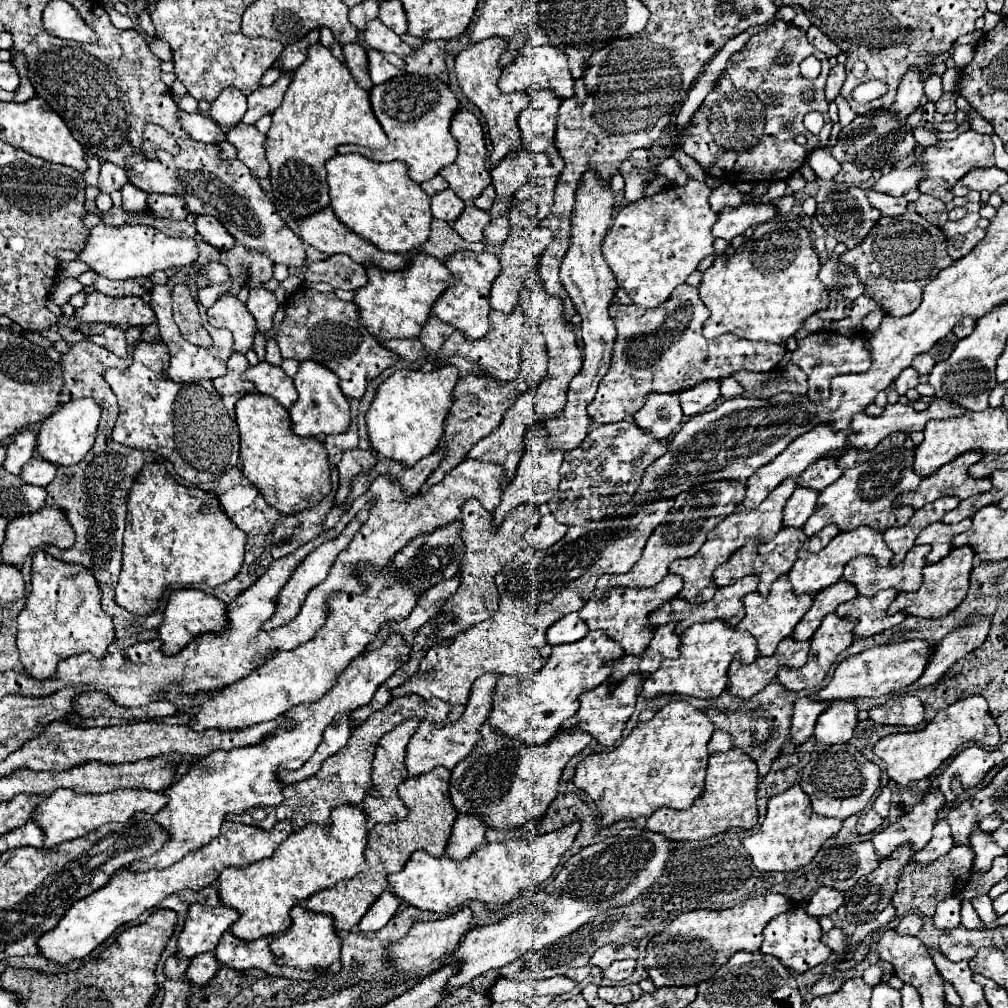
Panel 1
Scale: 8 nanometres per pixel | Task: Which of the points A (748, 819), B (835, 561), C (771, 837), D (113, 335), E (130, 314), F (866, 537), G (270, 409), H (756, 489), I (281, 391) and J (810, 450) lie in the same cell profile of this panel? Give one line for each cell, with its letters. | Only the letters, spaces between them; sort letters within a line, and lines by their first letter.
A
B F
C
D
E
G
H J
I

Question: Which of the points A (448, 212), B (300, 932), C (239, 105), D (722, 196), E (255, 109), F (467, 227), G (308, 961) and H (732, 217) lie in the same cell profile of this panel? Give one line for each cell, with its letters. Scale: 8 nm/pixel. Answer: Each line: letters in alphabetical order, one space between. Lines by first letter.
A
B G
C
D
E
F
H

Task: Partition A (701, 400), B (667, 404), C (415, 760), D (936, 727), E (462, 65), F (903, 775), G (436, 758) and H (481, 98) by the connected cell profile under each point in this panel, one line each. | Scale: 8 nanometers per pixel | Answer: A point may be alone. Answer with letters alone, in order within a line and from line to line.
A
B
C G
D F
E H

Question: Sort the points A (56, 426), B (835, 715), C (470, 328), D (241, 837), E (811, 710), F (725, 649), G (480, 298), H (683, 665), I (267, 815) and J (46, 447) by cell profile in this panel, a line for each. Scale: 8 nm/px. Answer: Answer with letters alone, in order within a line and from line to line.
A J
B
C G
D
E
F H
I

